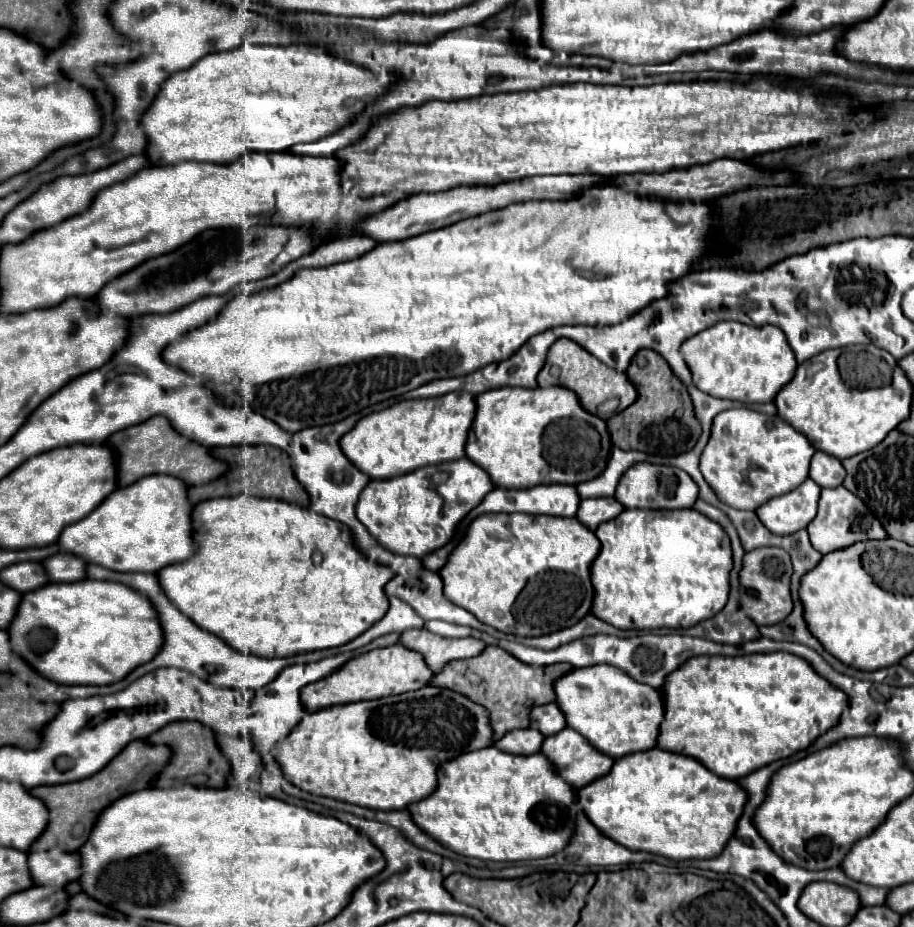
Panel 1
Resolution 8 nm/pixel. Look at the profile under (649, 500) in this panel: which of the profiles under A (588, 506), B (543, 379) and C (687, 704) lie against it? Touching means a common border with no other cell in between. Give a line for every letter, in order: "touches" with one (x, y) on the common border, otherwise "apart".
A: touches (619, 502)
B: apart
C: apart

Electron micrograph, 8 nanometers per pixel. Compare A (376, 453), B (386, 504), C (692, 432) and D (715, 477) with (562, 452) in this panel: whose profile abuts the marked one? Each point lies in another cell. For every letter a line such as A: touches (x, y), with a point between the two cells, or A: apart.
A: touches (470, 426)
B: touches (482, 468)
C: touches (608, 433)
D: apart

